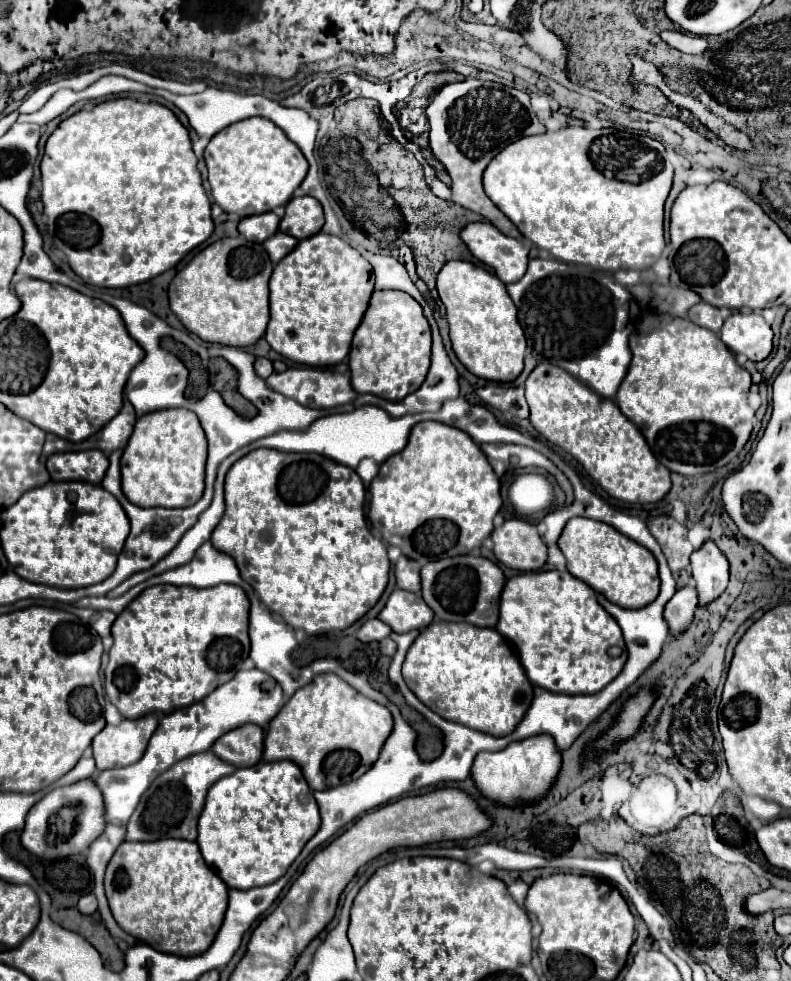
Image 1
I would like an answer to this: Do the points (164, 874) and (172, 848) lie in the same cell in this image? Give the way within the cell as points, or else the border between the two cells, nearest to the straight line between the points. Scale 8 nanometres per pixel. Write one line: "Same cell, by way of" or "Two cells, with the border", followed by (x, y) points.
Same cell, by way of (163, 866)

